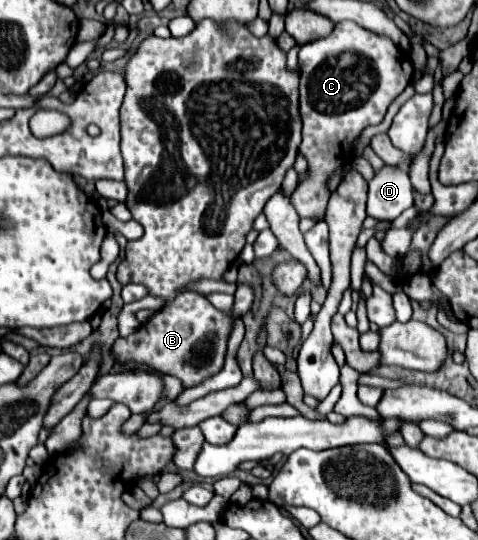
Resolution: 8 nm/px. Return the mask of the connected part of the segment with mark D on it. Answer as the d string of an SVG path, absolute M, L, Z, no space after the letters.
M384 165L368 181L368 215L380 221L394 221L414 205L414 187L408 171Z

